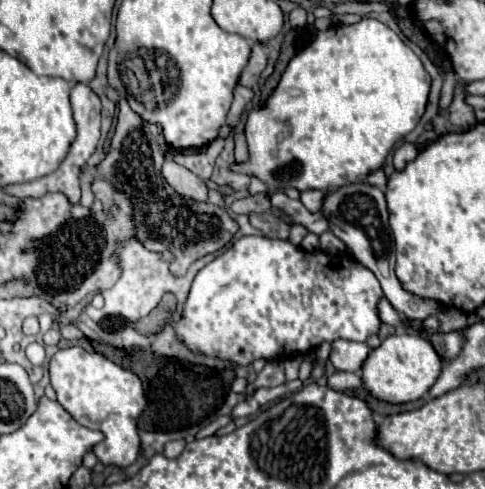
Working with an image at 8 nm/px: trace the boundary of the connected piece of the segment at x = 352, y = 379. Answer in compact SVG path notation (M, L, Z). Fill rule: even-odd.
M334 372L328 376L328 386L334 390L356 390L362 386L362 380L352 372Z

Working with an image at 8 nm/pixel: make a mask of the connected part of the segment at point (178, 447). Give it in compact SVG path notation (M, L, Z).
M174 440L174 442L168 442L166 446L164 446L164 456L166 458L178 458L180 454L182 454L182 450L184 450L184 440Z

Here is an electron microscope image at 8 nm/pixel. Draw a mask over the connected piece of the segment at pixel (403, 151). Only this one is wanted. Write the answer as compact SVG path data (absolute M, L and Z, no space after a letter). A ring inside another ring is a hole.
M402 142L402 144L396 148L396 152L394 152L394 166L396 166L396 170L402 170L410 160L416 158L416 154L418 154L418 148L416 148L414 144Z

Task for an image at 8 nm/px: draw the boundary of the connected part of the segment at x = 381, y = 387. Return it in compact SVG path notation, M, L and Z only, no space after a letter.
M402 332L388 336L386 340L382 340L378 348L370 352L370 356L362 366L362 380L372 396L384 402L402 404L420 400L438 380L440 372L442 372L442 358L434 350L432 342L420 334Z

